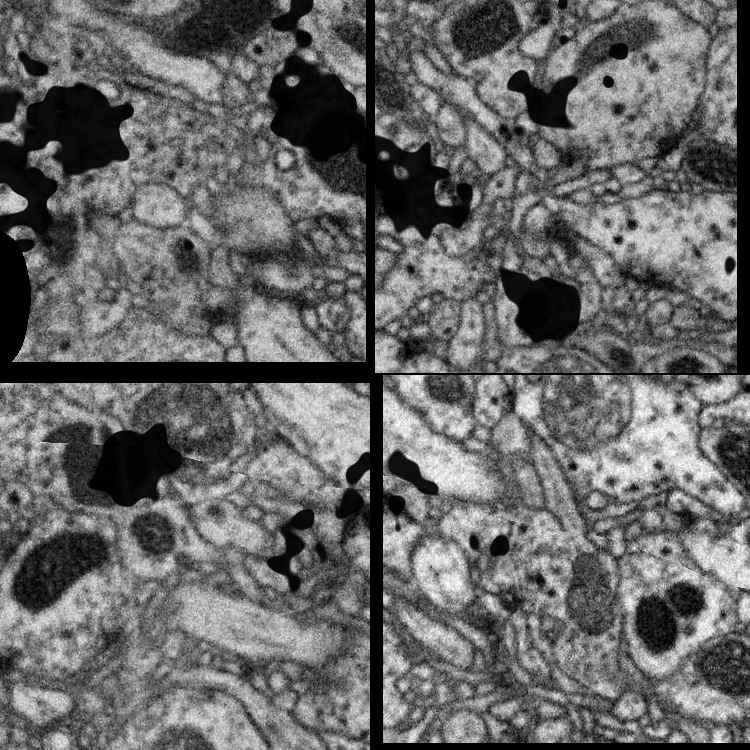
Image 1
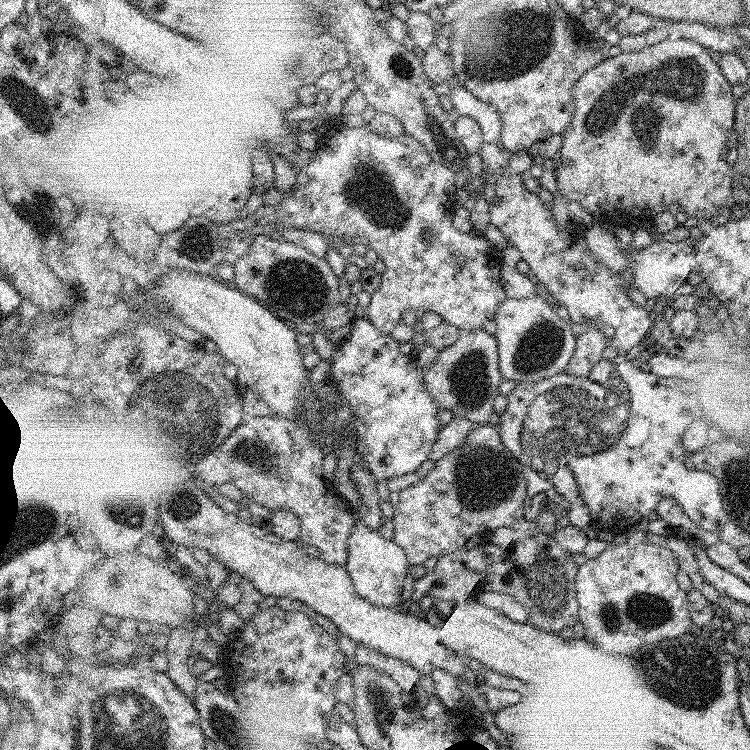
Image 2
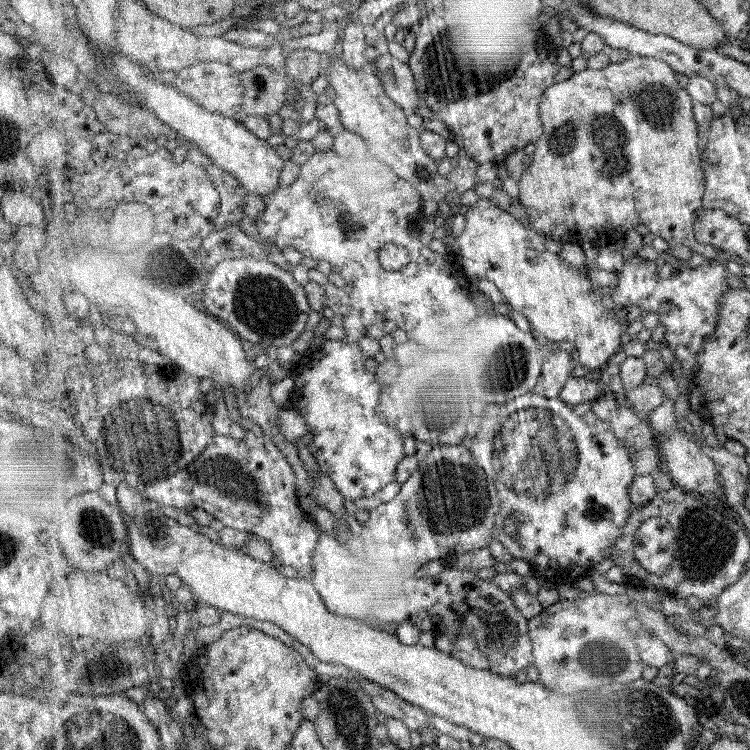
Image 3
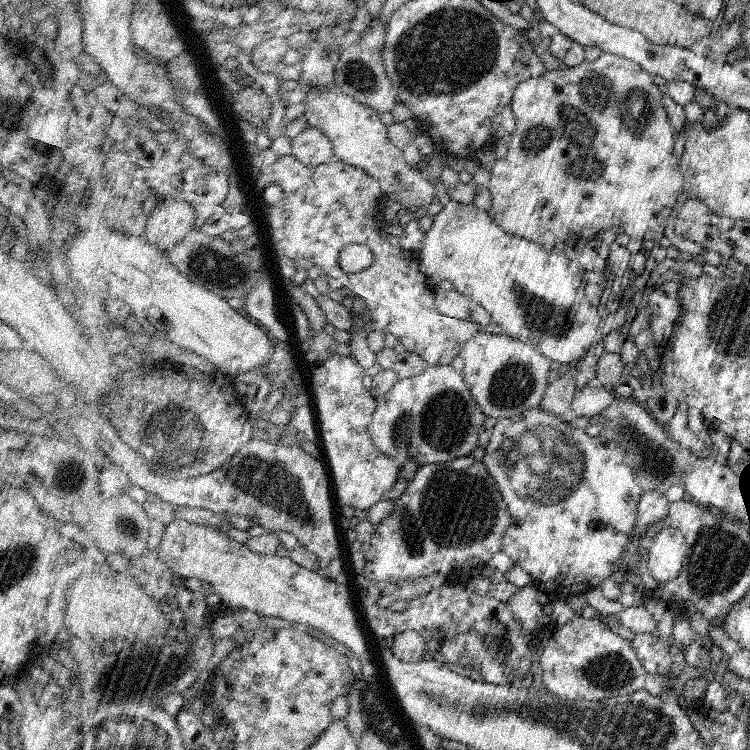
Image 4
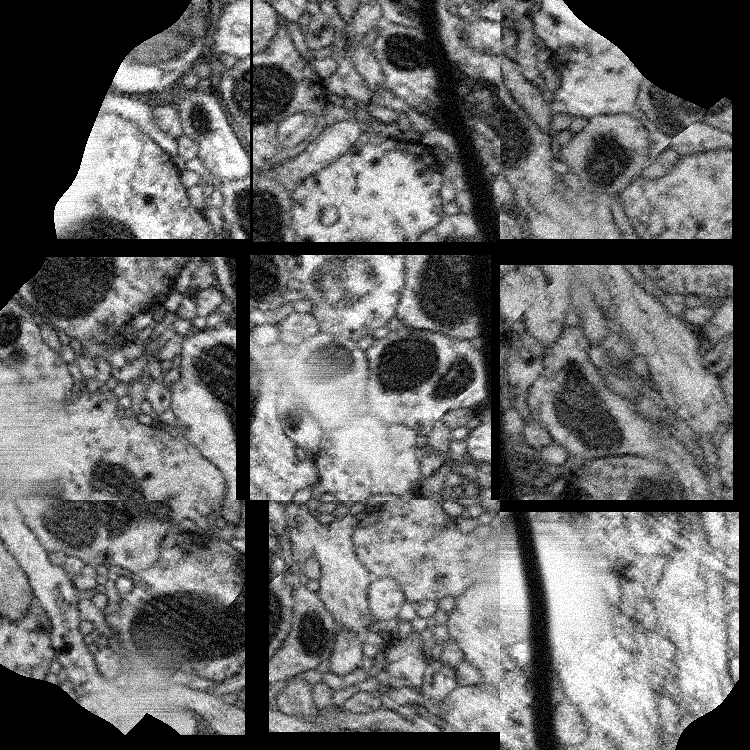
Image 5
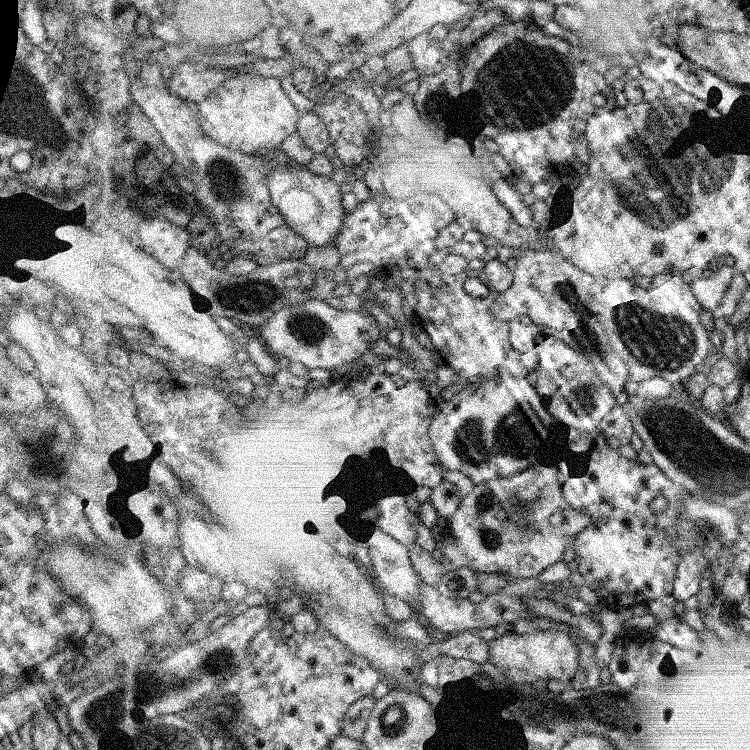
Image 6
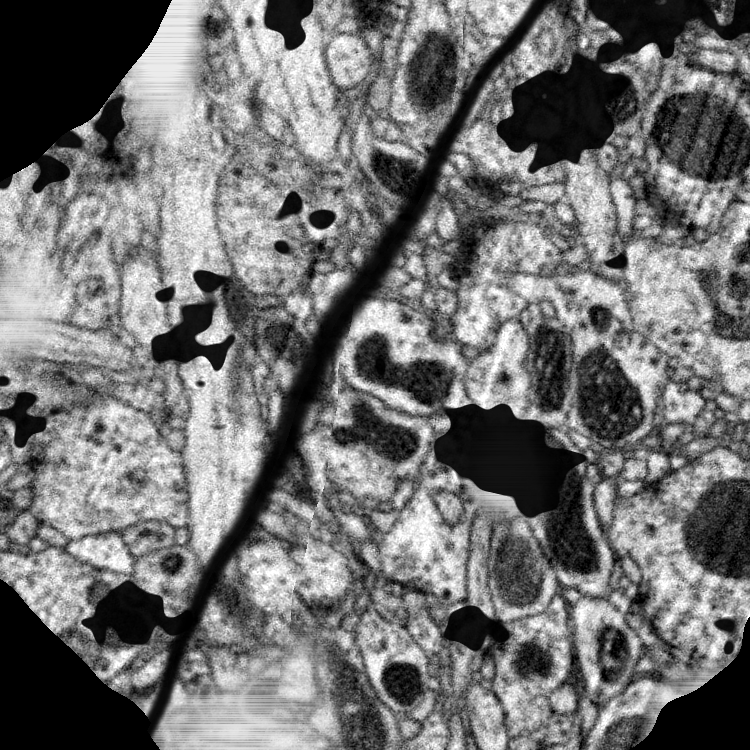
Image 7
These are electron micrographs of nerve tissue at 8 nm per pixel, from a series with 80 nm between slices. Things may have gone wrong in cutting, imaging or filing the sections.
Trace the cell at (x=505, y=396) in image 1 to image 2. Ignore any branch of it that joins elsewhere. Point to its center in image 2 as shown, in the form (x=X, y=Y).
(x=455, y=435)

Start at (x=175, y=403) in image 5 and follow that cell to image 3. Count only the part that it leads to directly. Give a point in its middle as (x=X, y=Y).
(x=562, y=303)

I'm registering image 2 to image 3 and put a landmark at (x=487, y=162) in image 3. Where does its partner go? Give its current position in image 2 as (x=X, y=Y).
(x=521, y=144)

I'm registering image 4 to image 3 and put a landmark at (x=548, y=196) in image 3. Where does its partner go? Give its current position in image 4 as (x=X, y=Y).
(x=519, y=192)

